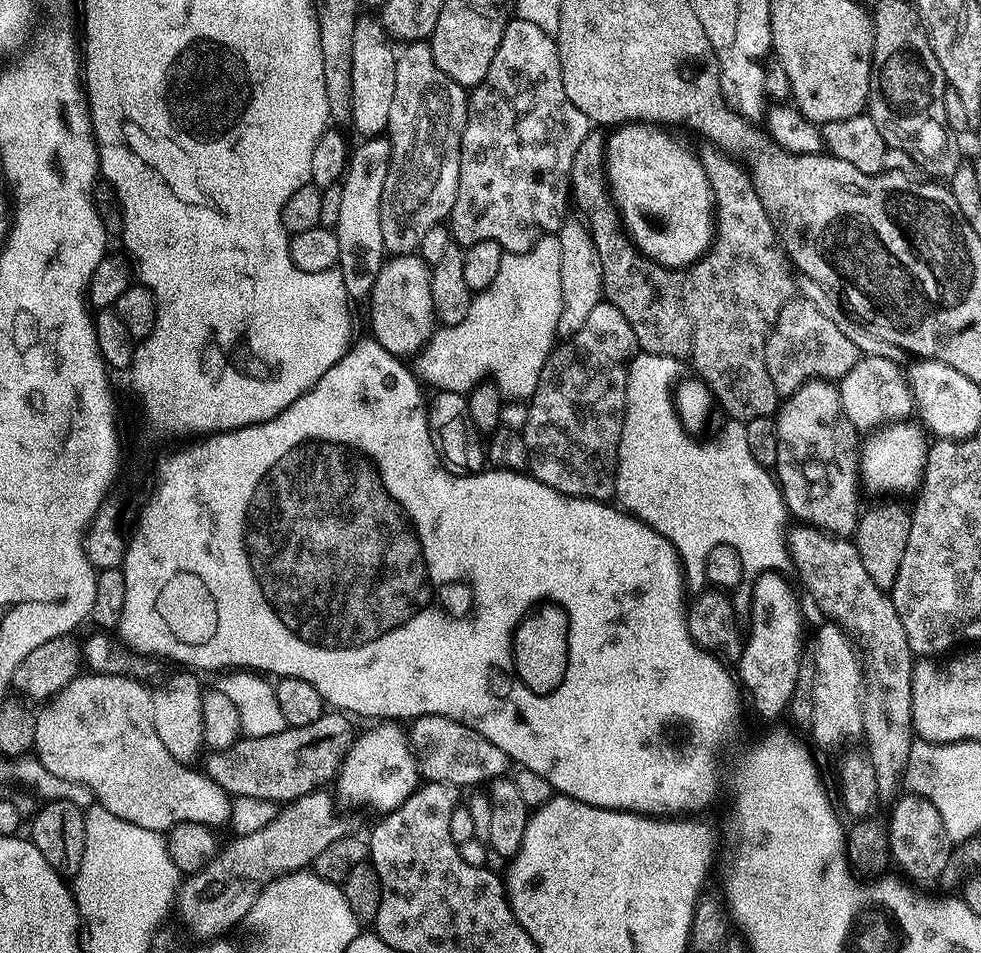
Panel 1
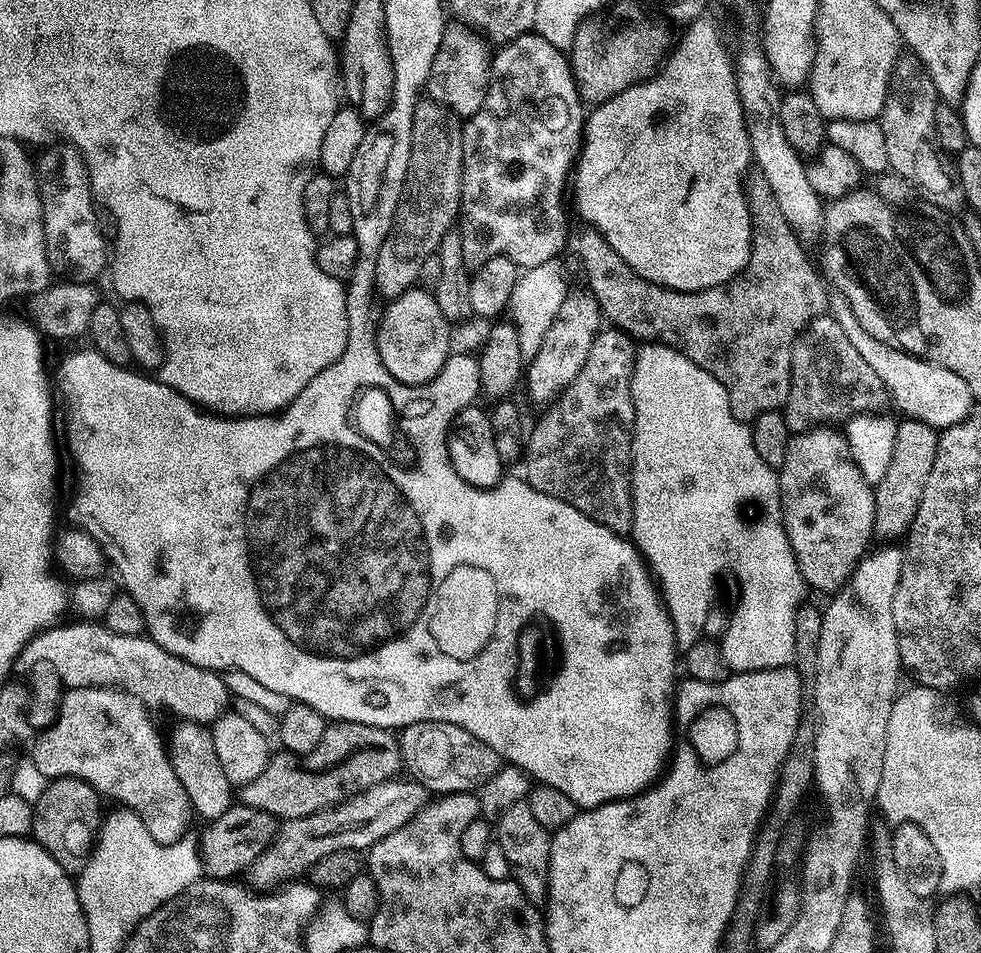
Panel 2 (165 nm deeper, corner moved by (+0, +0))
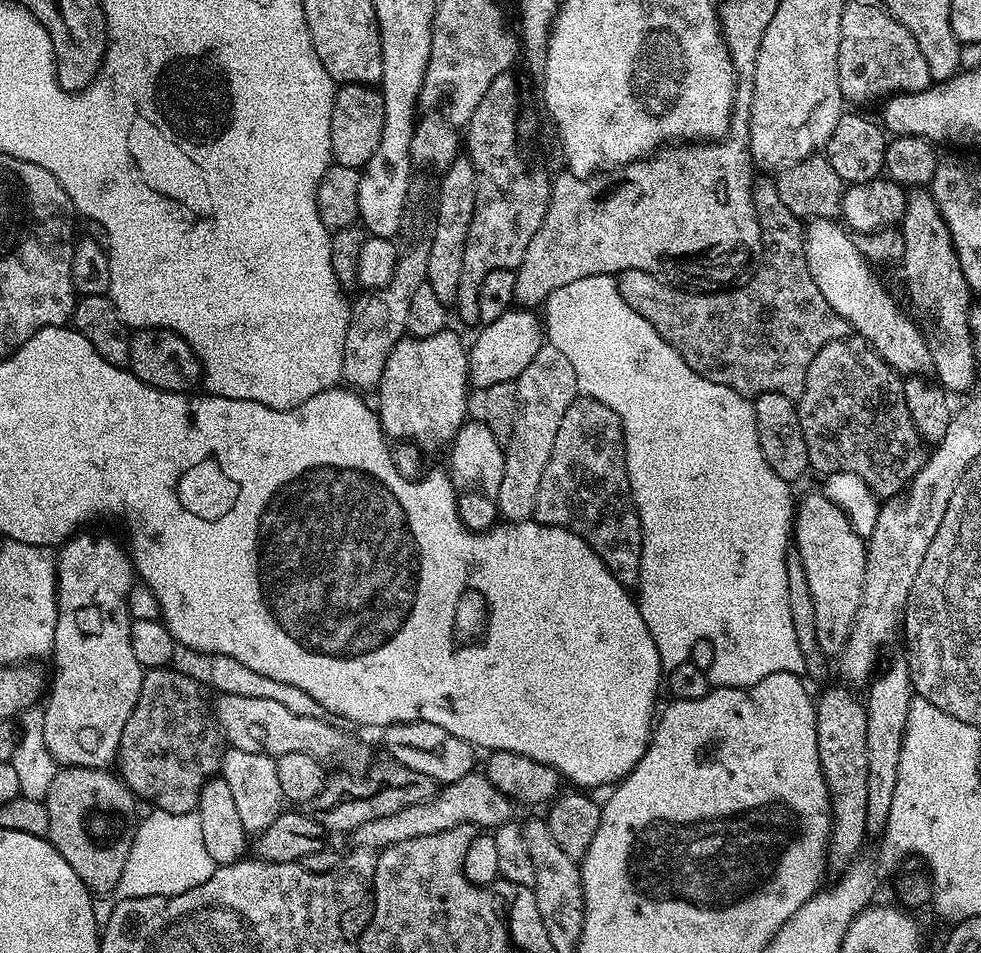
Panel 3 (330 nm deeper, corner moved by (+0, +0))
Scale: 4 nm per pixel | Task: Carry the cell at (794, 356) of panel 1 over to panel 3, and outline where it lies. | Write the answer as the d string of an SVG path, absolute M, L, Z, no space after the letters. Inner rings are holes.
M851 339L831 340L822 346L806 370L804 389L796 406L802 434L806 438L808 462L823 474L849 472L858 474L879 498L903 493L926 461L926 448L906 406L904 380L901 373L886 363L863 343L851 344Z

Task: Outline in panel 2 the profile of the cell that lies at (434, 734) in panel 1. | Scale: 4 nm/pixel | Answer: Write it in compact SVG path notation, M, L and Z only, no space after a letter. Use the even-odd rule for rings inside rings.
M427 720L406 726L398 739L407 775L426 786L432 794L472 792L502 767L500 755L490 750L488 744L478 742L474 734L466 734L462 726Z

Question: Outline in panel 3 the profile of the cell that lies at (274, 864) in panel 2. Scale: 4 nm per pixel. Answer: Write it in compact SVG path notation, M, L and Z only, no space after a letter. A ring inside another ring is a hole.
M473 770L453 784L443 785L436 795L428 800L417 800L414 804L405 804L382 818L374 818L370 822L362 822L351 833L350 840L356 848L383 850L398 842L406 842L410 838L422 838L426 834L442 834L442 830L450 830L454 826L474 824L480 830L495 830L513 819L513 801L502 795L490 783L483 771Z

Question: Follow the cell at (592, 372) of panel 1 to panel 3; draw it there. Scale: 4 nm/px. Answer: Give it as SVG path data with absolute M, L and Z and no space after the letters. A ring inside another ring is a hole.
M581 395L566 410L562 426L554 437L554 450L550 450L550 462L542 470L542 482L538 482L538 498L534 498L532 519L538 524L553 524L569 528L585 540L602 558L604 565L612 571L614 578L625 586L632 586L640 579L642 558L642 534L640 515L630 497L632 487L628 485L627 458L624 453L623 424L610 406Z

